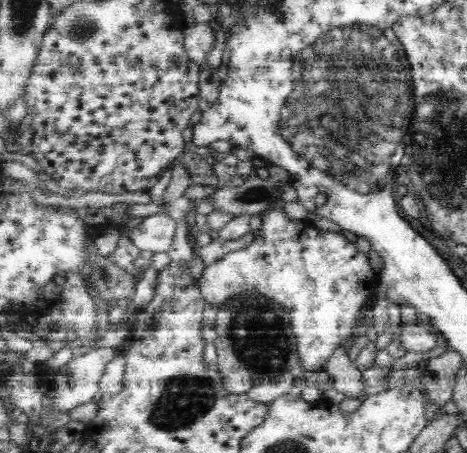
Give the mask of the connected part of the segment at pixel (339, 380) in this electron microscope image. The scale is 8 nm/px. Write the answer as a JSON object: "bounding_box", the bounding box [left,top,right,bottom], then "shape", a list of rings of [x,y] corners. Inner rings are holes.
{"bounding_box":[325,343,366,398],"shape":[[[347,343],[347,345],[338,346],[338,349],[334,354],[332,354],[332,357],[329,359],[329,361],[326,362],[325,370],[328,373],[328,376],[333,380],[333,388],[336,389],[338,392],[341,392],[344,394],[345,398],[366,398],[366,394],[364,393],[364,379],[362,377],[362,372],[358,369],[356,366],[356,363],[354,361],[350,361],[350,358],[348,357],[348,346],[350,344]]]}

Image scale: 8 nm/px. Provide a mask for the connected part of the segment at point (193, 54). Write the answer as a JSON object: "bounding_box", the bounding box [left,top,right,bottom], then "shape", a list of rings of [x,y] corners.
{"bounding_box":[184,22,214,65],"shape":[[[191,22],[184,30],[184,46],[188,61],[201,65],[214,46],[214,30],[208,24]]]}

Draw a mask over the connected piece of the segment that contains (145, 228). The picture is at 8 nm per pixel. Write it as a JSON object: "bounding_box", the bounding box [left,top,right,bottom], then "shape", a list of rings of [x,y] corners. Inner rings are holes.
{"bounding_box":[130,214,176,255],"shape":[[[152,214],[131,230],[130,237],[140,251],[150,255],[167,252],[175,232],[176,222],[170,216]]]}

